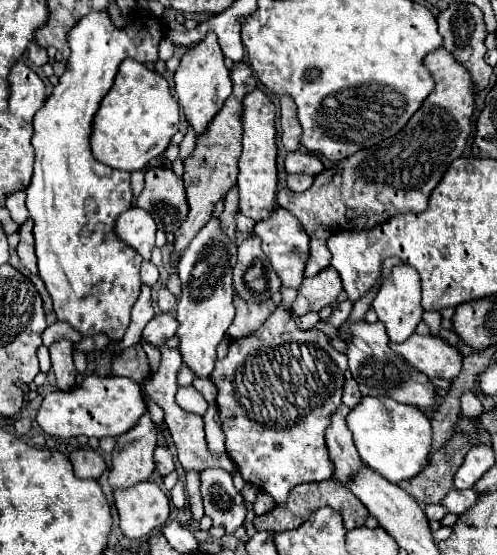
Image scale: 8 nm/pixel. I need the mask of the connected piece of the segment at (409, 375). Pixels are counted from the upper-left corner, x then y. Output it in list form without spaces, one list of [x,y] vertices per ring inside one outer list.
[[[343,321],[339,327],[339,339],[347,343],[347,359],[349,359],[349,371],[353,379],[359,383],[359,389],[363,395],[371,397],[391,397],[399,403],[415,405],[419,409],[429,409],[435,403],[435,387],[429,383],[429,379],[405,363],[405,359],[389,349],[389,337],[385,333],[385,325],[381,321],[367,323],[357,321]]]

